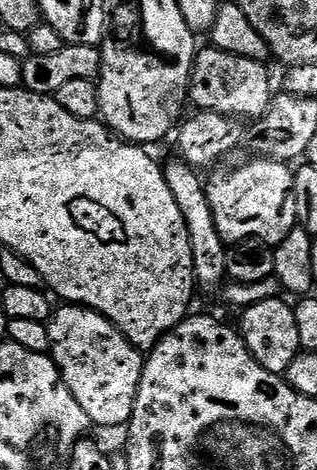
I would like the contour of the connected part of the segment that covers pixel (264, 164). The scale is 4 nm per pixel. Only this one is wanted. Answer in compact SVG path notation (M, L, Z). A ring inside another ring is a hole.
M251 158L248 164L227 172L224 176L215 176L206 181L207 197L209 198L209 210L213 212L213 222L217 224L217 234L229 246L244 244L246 240L259 240L263 244L272 246L280 244L297 226L295 218L295 173L284 161L268 160L266 158Z

